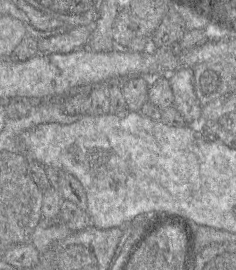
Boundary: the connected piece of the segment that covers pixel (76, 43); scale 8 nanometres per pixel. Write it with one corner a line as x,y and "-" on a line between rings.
77,26
68,32
38,40
40,54
67,54
86,47
91,36
91,27

